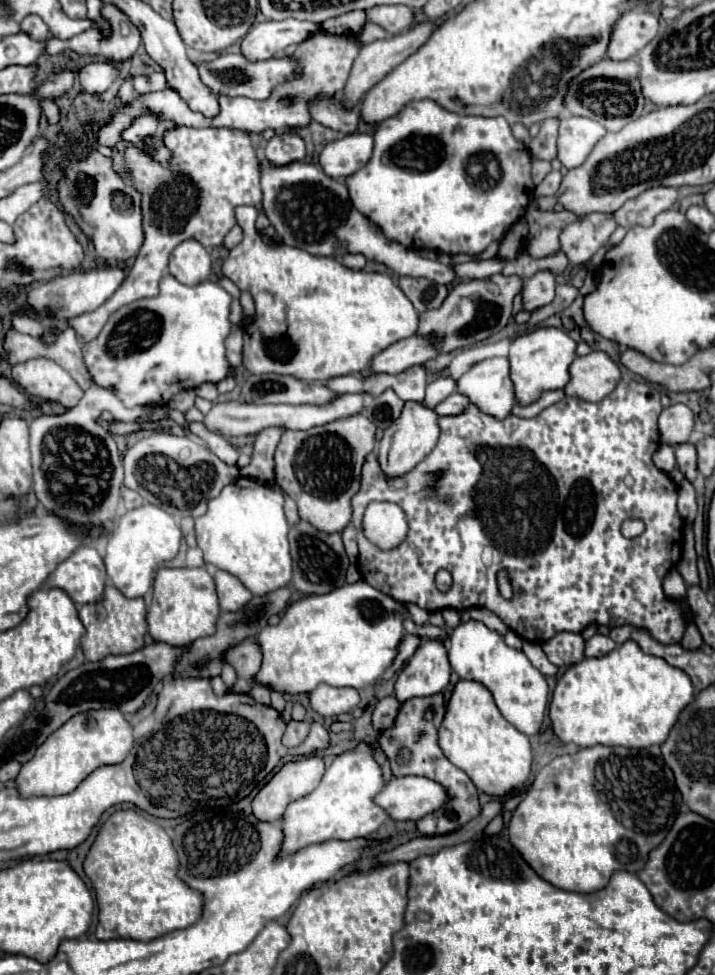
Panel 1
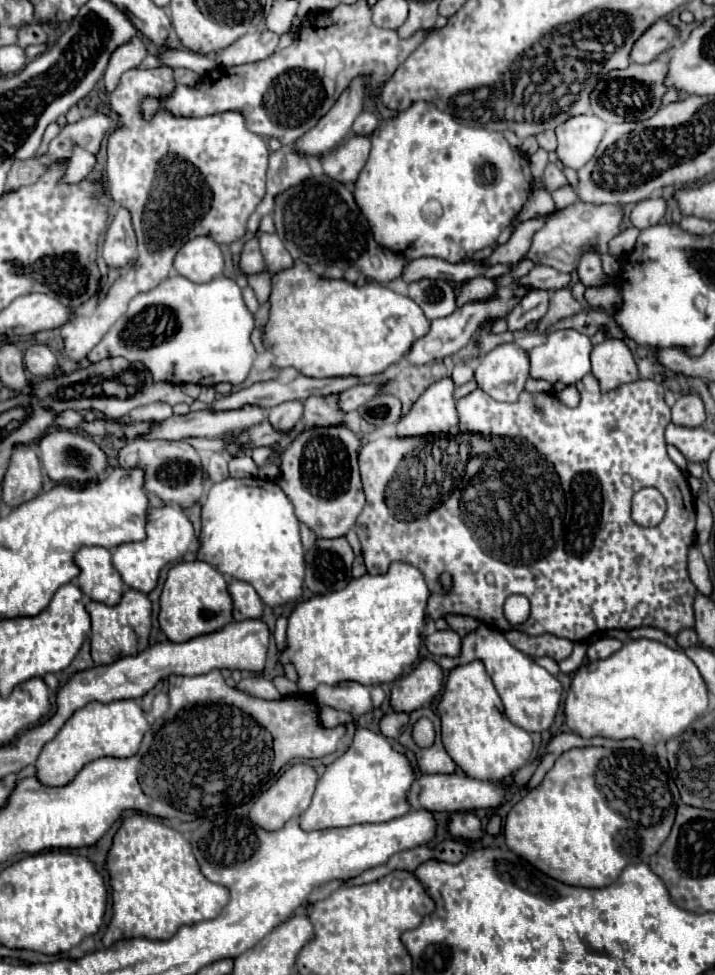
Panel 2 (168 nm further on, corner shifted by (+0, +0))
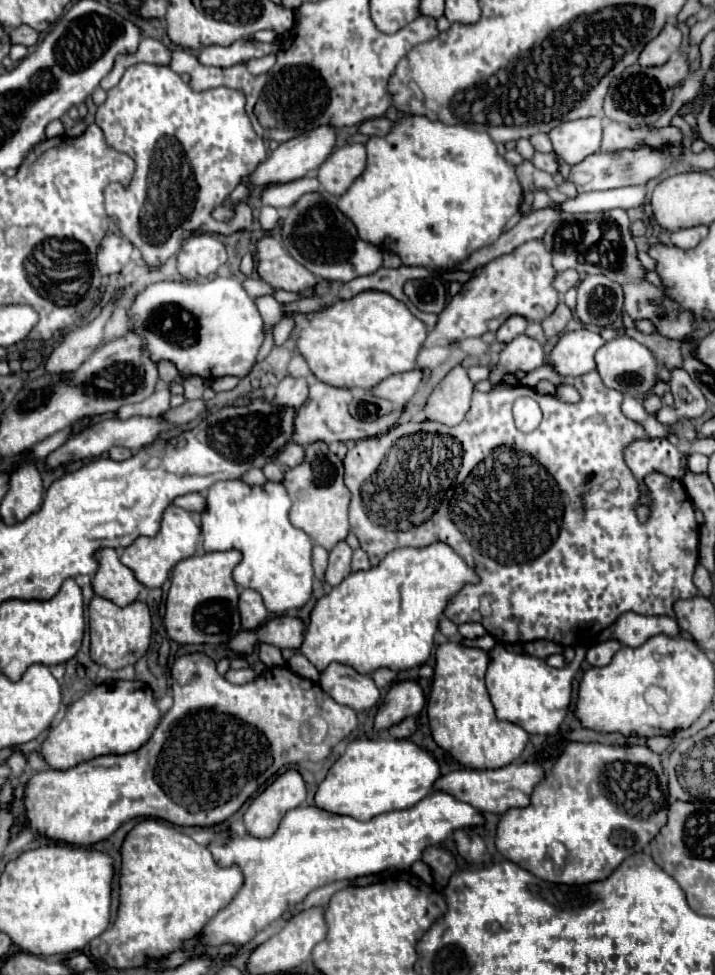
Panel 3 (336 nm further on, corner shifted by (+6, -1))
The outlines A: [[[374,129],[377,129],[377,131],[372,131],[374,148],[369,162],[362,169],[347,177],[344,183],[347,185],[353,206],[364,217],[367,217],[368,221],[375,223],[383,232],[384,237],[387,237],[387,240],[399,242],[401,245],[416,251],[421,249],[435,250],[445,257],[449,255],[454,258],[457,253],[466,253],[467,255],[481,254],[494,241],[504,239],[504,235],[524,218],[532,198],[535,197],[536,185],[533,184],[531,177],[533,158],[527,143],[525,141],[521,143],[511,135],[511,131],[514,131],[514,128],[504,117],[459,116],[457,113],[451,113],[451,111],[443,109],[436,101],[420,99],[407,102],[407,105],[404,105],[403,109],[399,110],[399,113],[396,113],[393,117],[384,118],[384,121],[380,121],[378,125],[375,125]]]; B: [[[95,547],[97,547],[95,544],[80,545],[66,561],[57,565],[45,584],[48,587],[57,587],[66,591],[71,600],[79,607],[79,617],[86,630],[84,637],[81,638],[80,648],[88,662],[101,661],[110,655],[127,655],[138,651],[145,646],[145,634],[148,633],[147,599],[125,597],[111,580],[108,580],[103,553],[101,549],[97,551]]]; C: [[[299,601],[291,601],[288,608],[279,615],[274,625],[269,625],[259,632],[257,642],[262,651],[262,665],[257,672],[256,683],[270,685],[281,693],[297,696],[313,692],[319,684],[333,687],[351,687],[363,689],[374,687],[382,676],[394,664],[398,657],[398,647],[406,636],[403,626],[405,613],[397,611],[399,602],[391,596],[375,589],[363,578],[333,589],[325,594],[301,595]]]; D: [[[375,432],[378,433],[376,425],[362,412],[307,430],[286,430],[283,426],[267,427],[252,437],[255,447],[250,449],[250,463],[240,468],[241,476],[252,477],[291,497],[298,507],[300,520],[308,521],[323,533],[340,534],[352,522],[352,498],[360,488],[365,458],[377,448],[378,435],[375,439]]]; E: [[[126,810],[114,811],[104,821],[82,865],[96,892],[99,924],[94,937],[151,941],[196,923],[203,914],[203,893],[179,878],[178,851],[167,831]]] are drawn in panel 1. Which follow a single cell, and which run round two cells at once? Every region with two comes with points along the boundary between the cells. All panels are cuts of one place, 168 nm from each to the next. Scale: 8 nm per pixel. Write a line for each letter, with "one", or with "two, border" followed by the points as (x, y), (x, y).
A: one
B: two, border (107, 579), (102, 598), (96, 602), (85, 603), (79, 607)
C: one
D: two, border (286, 430), (280, 436), (273, 453), (275, 486)
E: one

